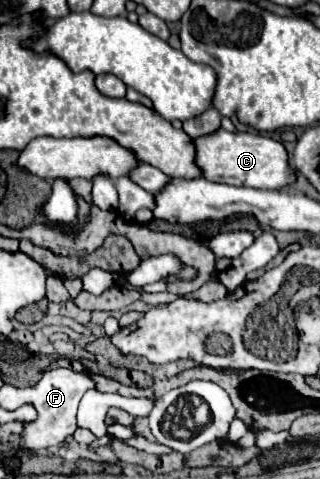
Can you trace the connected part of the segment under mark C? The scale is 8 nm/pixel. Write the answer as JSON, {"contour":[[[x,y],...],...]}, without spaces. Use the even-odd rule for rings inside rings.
{"contour":[[[219,128],[211,134],[193,138],[193,146],[195,146],[195,166],[201,170],[203,178],[211,182],[275,190],[295,180],[287,164],[285,146],[267,136],[249,132],[227,132]]]}

